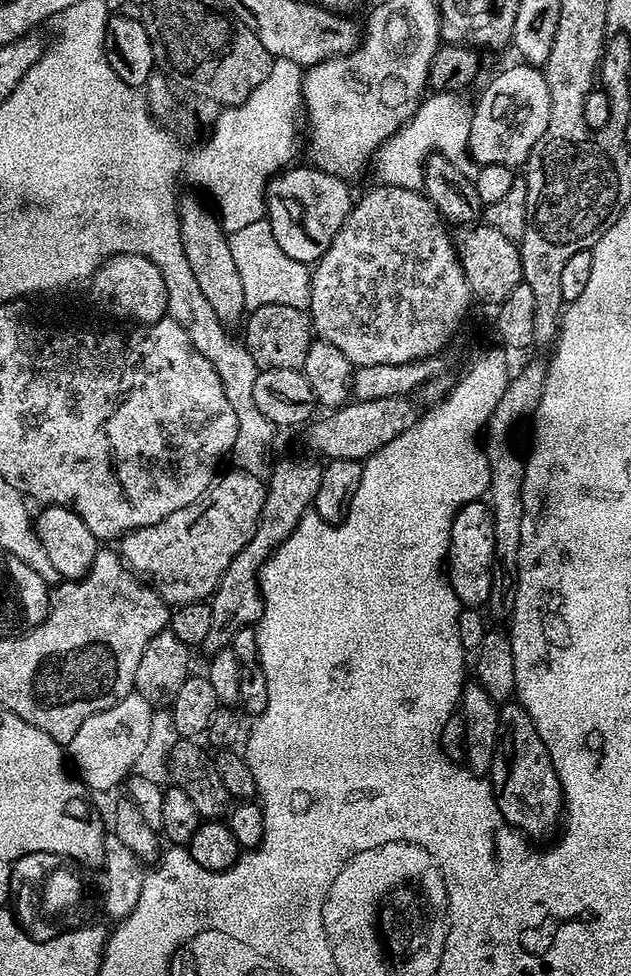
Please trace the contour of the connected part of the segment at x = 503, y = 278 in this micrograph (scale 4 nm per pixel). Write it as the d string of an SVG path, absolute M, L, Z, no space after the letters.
M477 222L473 228L455 233L454 243L456 257L466 274L466 282L479 303L481 300L484 304L499 306L508 297L510 290L514 290L514 286L518 286L524 280L519 243L506 238L506 234L499 233L488 224Z

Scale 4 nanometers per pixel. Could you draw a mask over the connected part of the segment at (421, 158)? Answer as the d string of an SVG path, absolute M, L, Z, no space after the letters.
M433 91L421 99L411 120L385 144L381 144L374 157L376 176L380 179L377 181L381 185L419 189L424 183L424 165L433 154L445 156L450 163L458 166L458 170L462 170L462 174L475 177L478 165L468 155L472 108L462 96L455 91Z

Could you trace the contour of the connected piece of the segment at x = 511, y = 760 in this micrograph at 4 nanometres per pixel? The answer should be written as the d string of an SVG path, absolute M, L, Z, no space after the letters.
M501 703L498 711L500 713L498 756L502 764L504 760L505 772L504 781L496 792L496 809L502 810L505 825L519 828L523 835L529 838L548 835L551 837L562 820L564 791L560 789L560 779L552 765L549 748L542 742L530 714L520 703Z

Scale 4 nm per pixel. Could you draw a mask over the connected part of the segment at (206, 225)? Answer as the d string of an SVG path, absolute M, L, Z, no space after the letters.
M192 196L186 197L185 200L183 197L179 201L178 211L186 262L190 262L190 270L194 270L194 278L198 281L202 294L206 294L206 302L214 306L214 314L218 314L220 320L239 321L246 312L242 278L238 274L238 266L234 266L234 254L230 254L228 236L221 228L219 219L209 209L208 213Z

